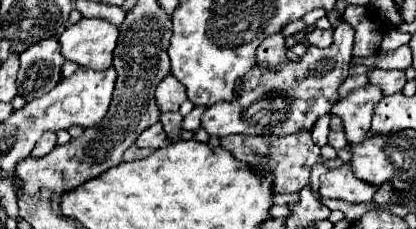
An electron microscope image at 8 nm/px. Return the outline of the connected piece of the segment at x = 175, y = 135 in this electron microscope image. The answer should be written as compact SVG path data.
M179 112L161 114L161 124L163 124L165 134L169 136L169 142L179 142L181 140L181 132L183 132L181 120L183 120L183 116Z

